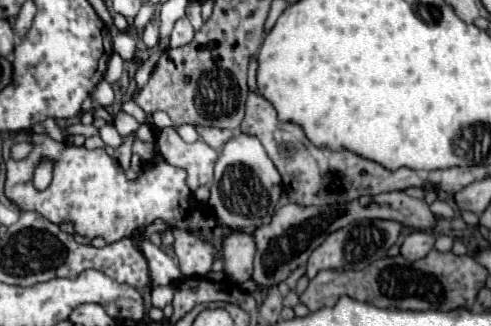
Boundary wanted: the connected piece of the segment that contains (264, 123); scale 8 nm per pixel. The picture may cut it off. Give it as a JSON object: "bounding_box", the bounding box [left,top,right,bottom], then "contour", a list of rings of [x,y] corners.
{"bounding_box":[241,92,425,206],"contour":[[[249,92],[249,98],[245,102],[245,118],[241,122],[241,132],[255,134],[261,144],[265,146],[269,158],[277,166],[283,188],[289,198],[289,202],[297,202],[301,206],[325,206],[335,202],[349,202],[357,200],[363,194],[379,194],[379,192],[393,192],[393,190],[405,190],[409,186],[425,186],[425,176],[421,176],[415,170],[399,168],[397,172],[391,172],[383,168],[381,164],[361,158],[359,154],[353,154],[349,150],[329,150],[319,148],[305,136],[303,128],[293,122],[279,122],[275,108],[271,102],[267,102],[257,92]]]}

